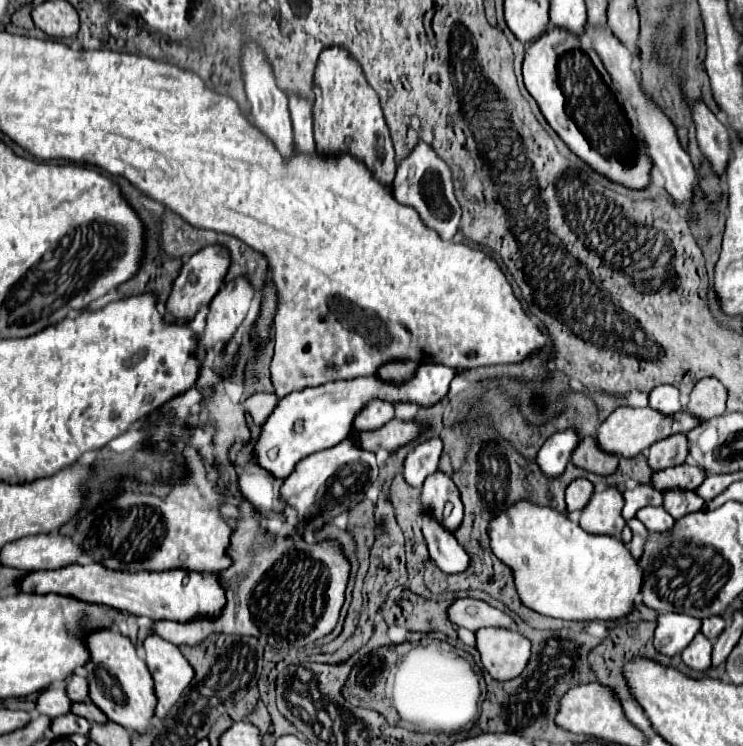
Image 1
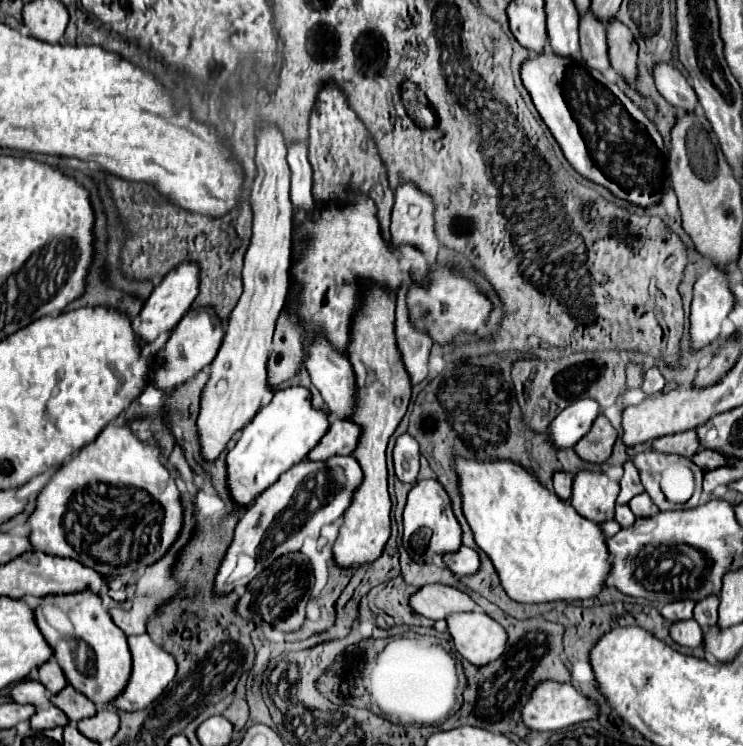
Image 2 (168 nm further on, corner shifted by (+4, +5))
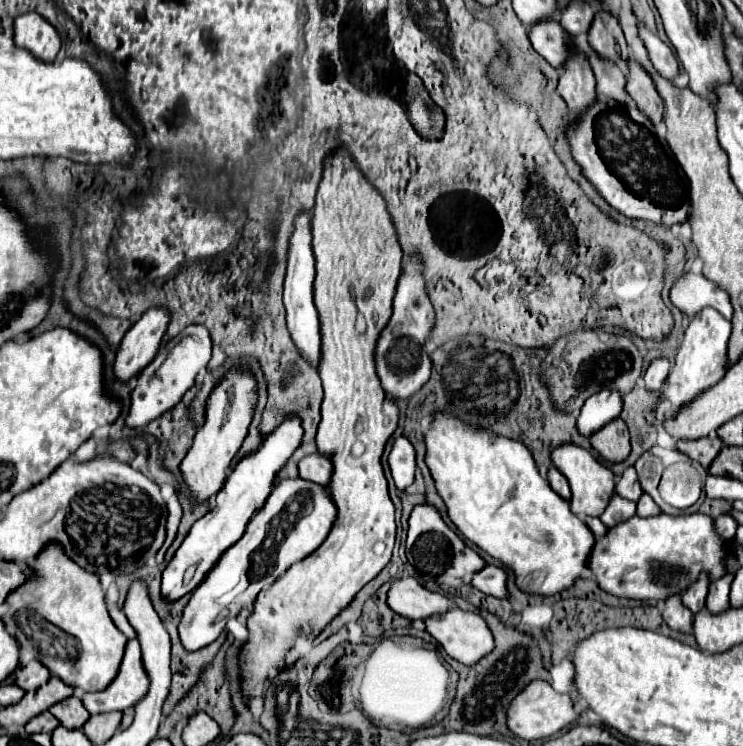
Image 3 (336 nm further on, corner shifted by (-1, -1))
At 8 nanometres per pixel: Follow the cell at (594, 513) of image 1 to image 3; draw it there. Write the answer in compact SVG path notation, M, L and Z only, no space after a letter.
M575 444L557 446L551 452L551 460L553 460L553 466L569 480L569 486L571 486L571 500L569 500L571 512L575 512L579 518L599 516L605 510L605 506L609 502L609 496L615 492L613 472L605 464L601 464L597 458L593 458L591 452L587 452L581 446L575 446Z

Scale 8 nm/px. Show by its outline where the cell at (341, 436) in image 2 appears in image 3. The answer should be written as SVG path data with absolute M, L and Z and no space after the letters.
M311 454L309 458L303 458L299 462L299 476L303 480L311 480L319 486L327 486L331 480L331 472L333 472L333 464L325 454Z

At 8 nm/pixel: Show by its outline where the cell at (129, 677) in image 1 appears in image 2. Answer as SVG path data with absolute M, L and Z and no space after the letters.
M80 592L80 594L68 594L68 596L56 596L50 598L50 602L56 602L56 608L66 616L70 622L68 634L62 634L58 628L52 628L42 614L42 606L38 608L38 626L48 638L48 644L54 648L54 658L60 662L62 670L66 672L68 684L72 684L78 692L82 692L86 698L90 698L96 706L108 706L114 702L114 696L126 688L126 680L130 680L130 648L126 634L112 622L110 614L104 610L100 596L94 596L92 592Z

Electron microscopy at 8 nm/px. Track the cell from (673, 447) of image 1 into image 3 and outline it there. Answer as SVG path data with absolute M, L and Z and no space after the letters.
M709 434L705 438L697 438L697 440L679 440L677 442L677 450L687 454L691 460L699 462L705 470L711 466L711 462L715 460L715 456L721 452L723 442L721 438L717 438L717 434Z

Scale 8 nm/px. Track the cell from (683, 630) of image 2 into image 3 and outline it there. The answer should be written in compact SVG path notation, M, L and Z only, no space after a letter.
M675 594L667 600L663 600L665 610L663 610L663 620L673 628L673 630L681 630L681 632L691 632L691 624L693 624L693 614L691 610L687 610L681 602L681 596Z

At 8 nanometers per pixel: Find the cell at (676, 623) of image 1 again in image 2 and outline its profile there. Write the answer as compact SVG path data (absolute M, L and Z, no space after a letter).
M682 600L682 602L672 602L672 604L666 604L660 614L664 620L668 622L674 622L674 620L690 620L694 614L694 602L692 600Z

